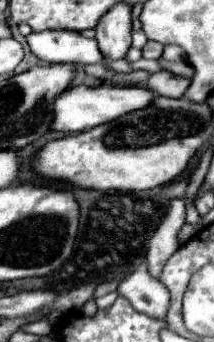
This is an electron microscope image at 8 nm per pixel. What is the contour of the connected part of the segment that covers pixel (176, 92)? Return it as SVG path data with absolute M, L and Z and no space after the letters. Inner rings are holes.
M155 72L149 80L147 80L147 88L151 88L155 94L161 96L169 96L169 98L181 98L187 88L191 86L191 80L185 76L175 76L171 72Z

